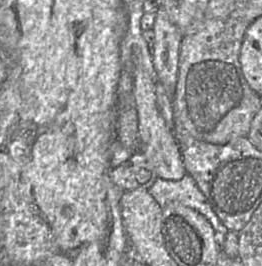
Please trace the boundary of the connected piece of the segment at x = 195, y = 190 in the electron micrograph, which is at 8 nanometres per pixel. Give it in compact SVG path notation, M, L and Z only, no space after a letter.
M185 174L182 179L177 181L157 177L148 189L148 193L153 196L161 208L171 202L178 202L203 215L211 224L215 239L222 250L225 236L229 230L217 217L192 176Z

